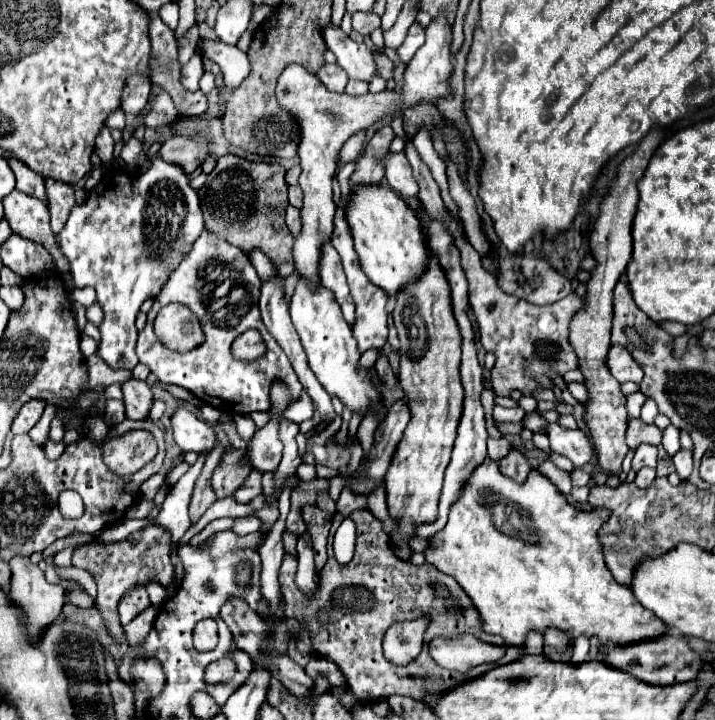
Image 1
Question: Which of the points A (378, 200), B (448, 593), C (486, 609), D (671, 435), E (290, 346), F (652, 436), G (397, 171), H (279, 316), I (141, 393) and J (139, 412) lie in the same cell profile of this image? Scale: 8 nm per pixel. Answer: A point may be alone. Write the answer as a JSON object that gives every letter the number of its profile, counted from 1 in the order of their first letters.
{"A":1,"B":2,"C":3,"D":4,"E":5,"F":6,"G":7,"H":5,"I":8,"J":8}

